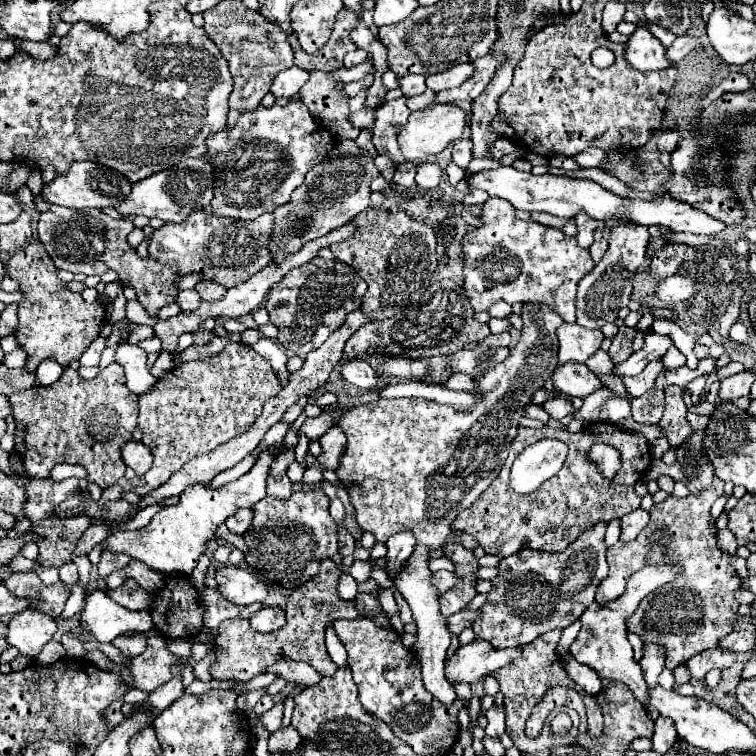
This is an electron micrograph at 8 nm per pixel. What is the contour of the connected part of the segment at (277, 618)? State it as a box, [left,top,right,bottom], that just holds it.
[251,607,285,633]

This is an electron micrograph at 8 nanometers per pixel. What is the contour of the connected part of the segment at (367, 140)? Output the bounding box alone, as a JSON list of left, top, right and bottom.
[355,129,378,158]

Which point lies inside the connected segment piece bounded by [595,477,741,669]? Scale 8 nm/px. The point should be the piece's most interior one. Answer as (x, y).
(691, 614)

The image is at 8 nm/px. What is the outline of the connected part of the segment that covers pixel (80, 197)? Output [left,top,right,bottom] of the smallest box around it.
[41,161,131,209]

